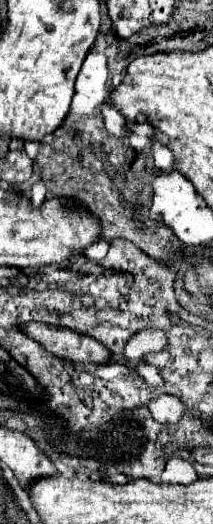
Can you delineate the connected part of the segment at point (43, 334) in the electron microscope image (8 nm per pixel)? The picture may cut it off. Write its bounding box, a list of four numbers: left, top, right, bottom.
[21,323,113,363]

